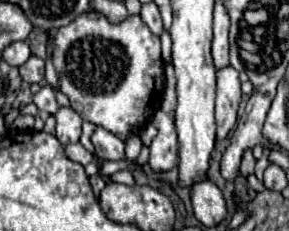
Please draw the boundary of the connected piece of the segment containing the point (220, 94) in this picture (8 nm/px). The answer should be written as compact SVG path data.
M232 66L220 68L216 72L218 90L216 90L216 124L218 124L218 140L226 138L232 126L236 124L236 112L242 98L238 70Z

